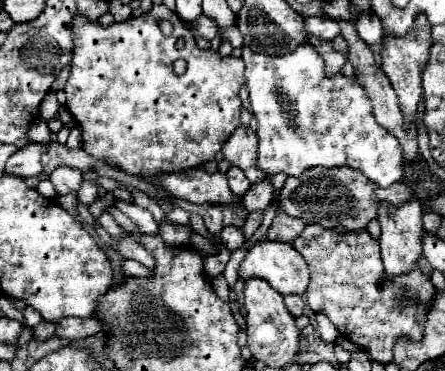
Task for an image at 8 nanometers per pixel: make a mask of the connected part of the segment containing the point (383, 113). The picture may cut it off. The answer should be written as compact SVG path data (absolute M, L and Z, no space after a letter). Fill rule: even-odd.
M338 21L338 25L342 27L342 35L346 37L346 41L348 41L348 45L350 45L348 59L350 59L350 63L354 65L354 73L356 73L358 83L366 89L366 93L368 93L368 97L370 97L370 101L372 101L372 109L374 109L372 113L374 113L376 121L378 121L382 127L386 127L386 129L398 139L398 143L402 145L404 163L406 163L406 165L408 165L408 163L414 163L414 161L418 159L418 155L420 155L420 153L418 153L418 143L416 143L416 129L410 131L410 133L406 133L406 129L404 129L404 119L402 119L402 113L400 113L400 109L398 109L398 97L396 97L396 93L394 93L388 77L386 77L386 75L380 71L380 67L374 63L374 55L372 55L370 47L358 37L356 23Z

